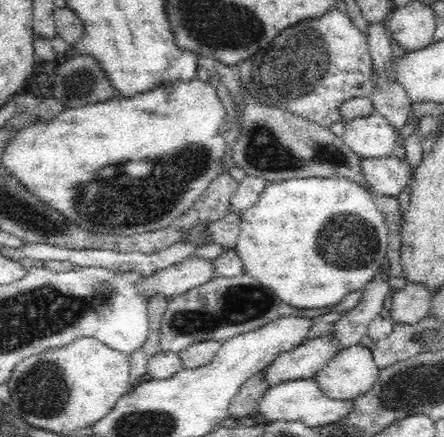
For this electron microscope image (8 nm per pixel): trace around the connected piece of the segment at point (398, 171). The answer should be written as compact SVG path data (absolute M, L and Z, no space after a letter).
M360 156L360 169L374 195L398 196L406 184L412 184L413 169L409 162L395 156L367 158Z

